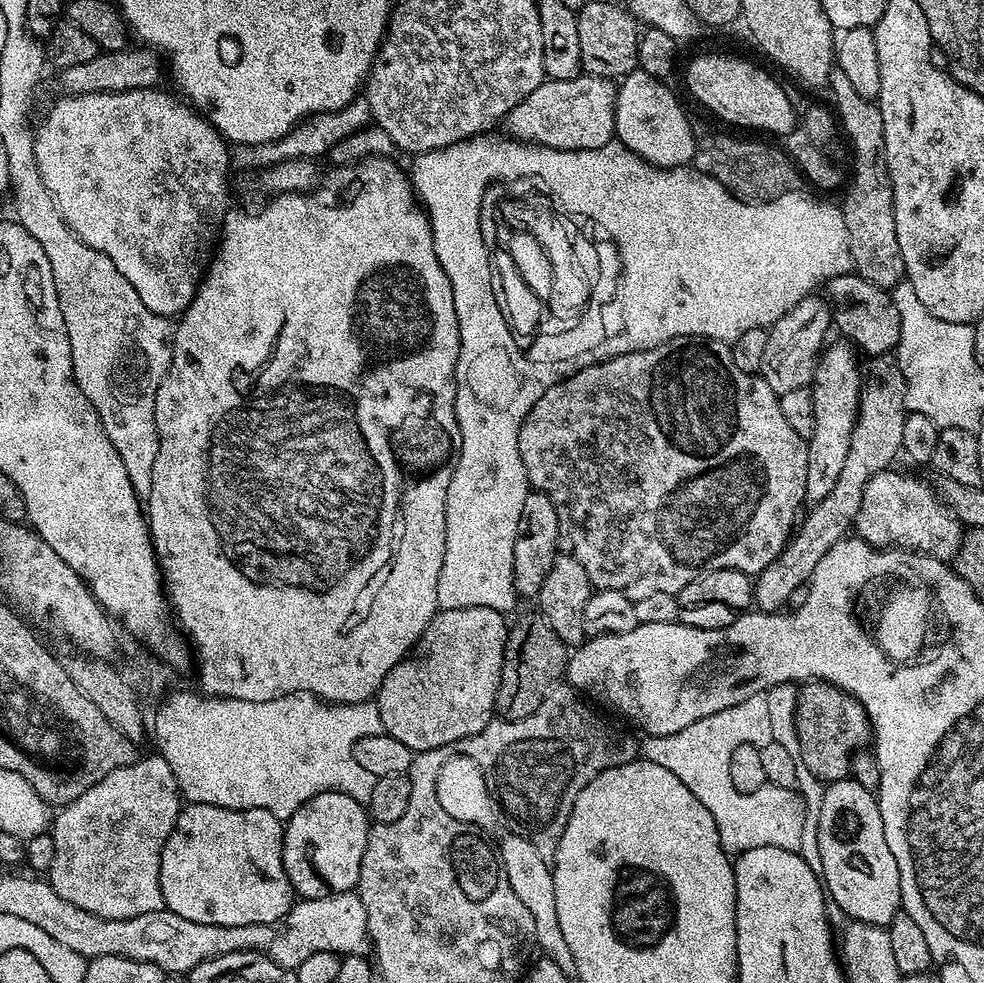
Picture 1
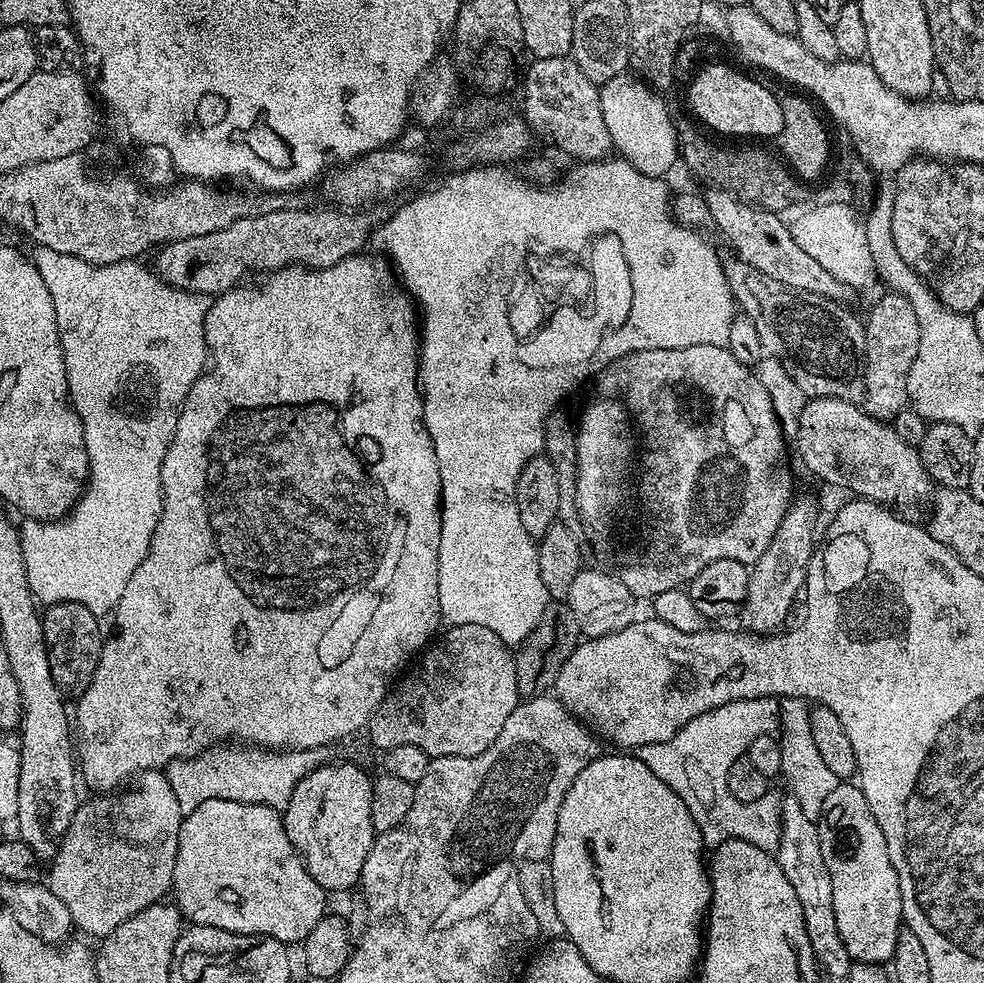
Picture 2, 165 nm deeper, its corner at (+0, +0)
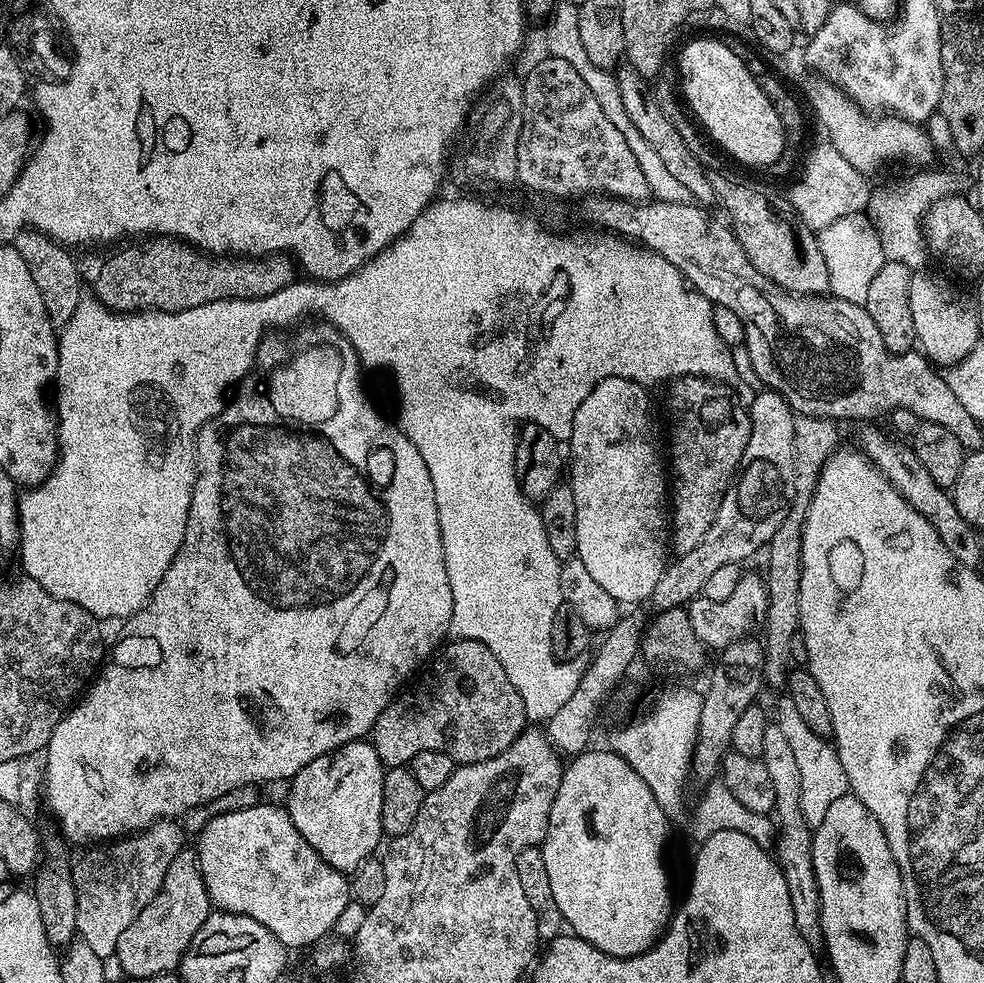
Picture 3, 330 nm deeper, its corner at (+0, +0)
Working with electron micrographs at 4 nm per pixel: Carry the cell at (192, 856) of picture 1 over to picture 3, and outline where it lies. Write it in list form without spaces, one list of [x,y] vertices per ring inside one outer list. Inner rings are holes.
[[[252,804],[249,808],[236,808],[233,812],[224,812],[221,816],[216,816],[204,829],[200,832],[200,841],[194,845],[196,853],[196,863],[200,866],[200,873],[204,879],[204,885],[208,891],[208,899],[219,911],[233,912],[234,914],[242,914],[246,918],[254,918],[254,922],[262,922],[262,926],[266,926],[266,930],[270,930],[270,934],[274,934],[274,938],[278,938],[278,942],[282,942],[284,947],[289,950],[295,948],[304,948],[307,944],[315,945],[317,942],[323,941],[335,929],[338,922],[338,914],[342,914],[342,910],[346,910],[350,899],[350,880],[345,873],[334,870],[334,866],[330,866],[325,860],[316,853],[314,846],[310,846],[306,842],[306,838],[302,838],[302,834],[298,834],[298,830],[294,826],[294,822],[288,816],[287,807],[280,806],[275,808],[272,804]]]

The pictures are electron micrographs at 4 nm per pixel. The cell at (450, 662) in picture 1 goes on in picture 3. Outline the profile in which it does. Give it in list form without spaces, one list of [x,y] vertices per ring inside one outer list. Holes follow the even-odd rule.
[[[453,639],[445,643],[431,657],[423,672],[420,685],[413,692],[401,691],[398,698],[388,704],[386,710],[382,710],[372,727],[370,743],[385,769],[411,765],[414,754],[422,754],[422,750],[450,754],[457,765],[486,762],[502,754],[502,750],[511,746],[525,731],[528,715],[522,706],[522,697],[518,695],[518,690],[514,690],[514,686],[510,686],[510,678],[506,678],[502,662],[498,662],[498,658],[494,658],[494,654],[482,646],[482,642]]]

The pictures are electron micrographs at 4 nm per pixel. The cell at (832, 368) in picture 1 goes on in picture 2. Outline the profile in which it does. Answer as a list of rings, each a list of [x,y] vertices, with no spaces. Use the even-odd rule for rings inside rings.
[[[808,496],[789,503],[782,522],[778,522],[778,530],[774,530],[770,546],[766,546],[762,558],[751,565],[748,573],[746,598],[738,613],[738,621],[745,633],[766,637],[779,633],[785,627],[783,624],[792,612],[792,603],[795,600],[797,603],[804,579],[808,577],[808,568],[812,565],[812,539],[816,536],[816,519],[819,516],[819,506]]]

